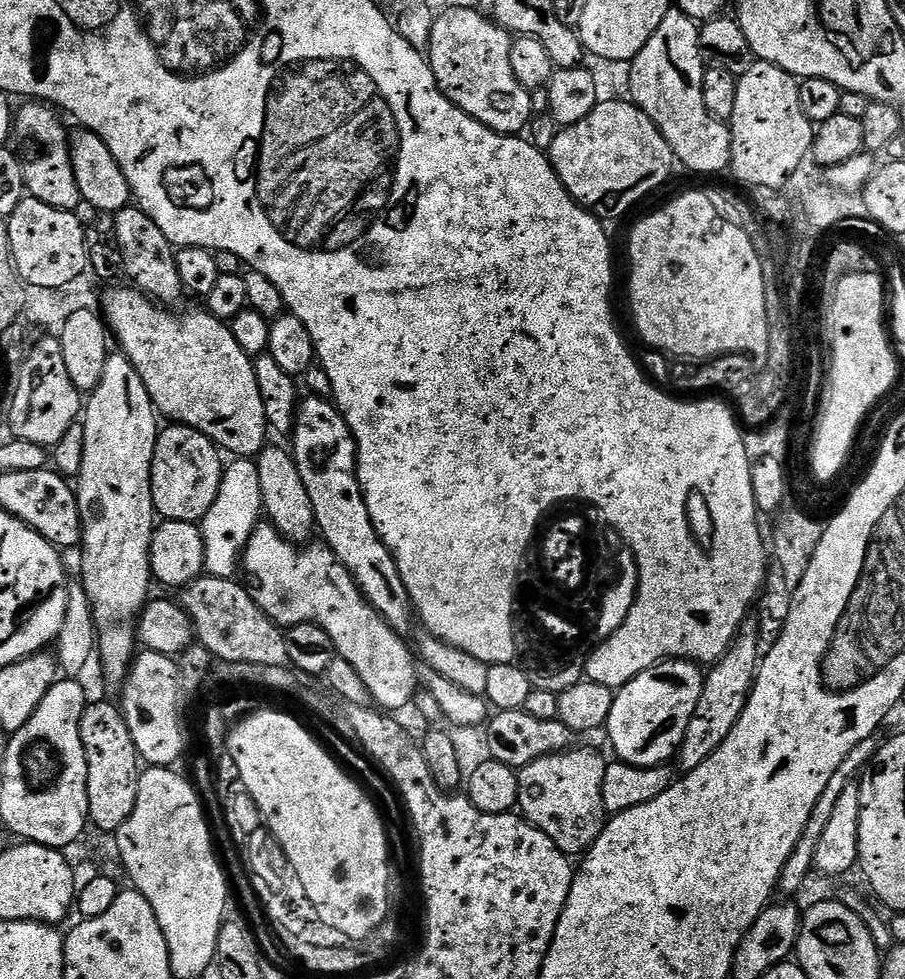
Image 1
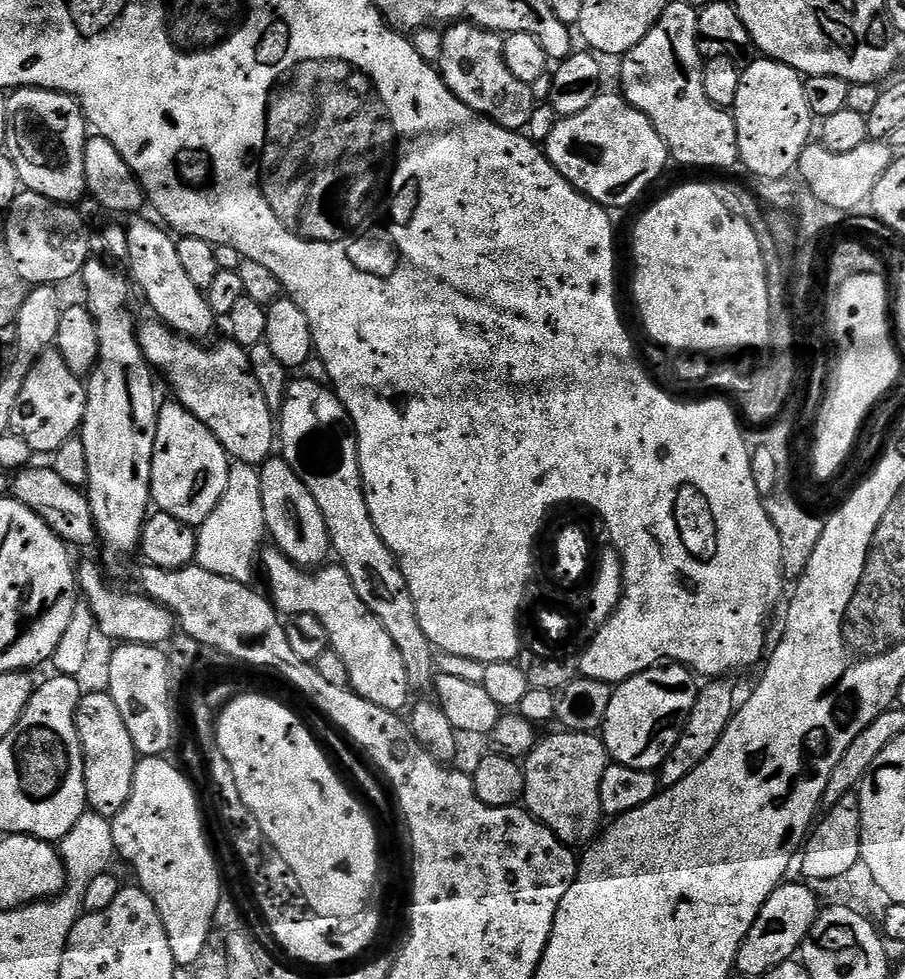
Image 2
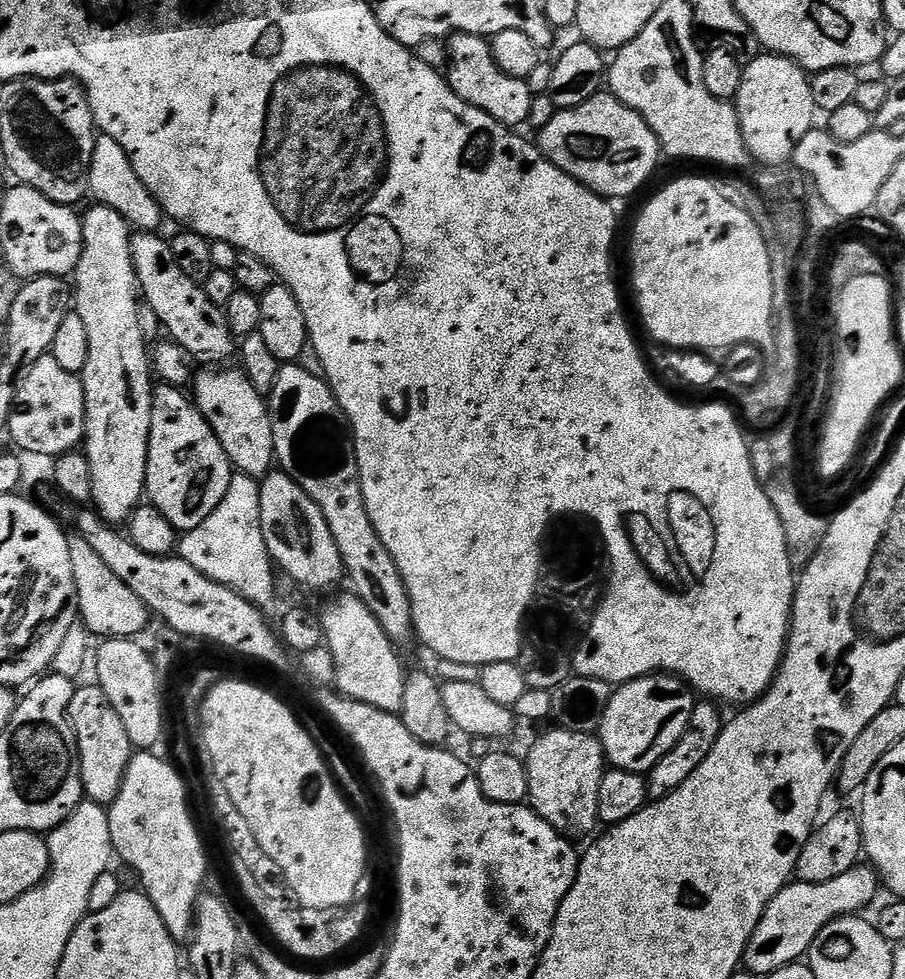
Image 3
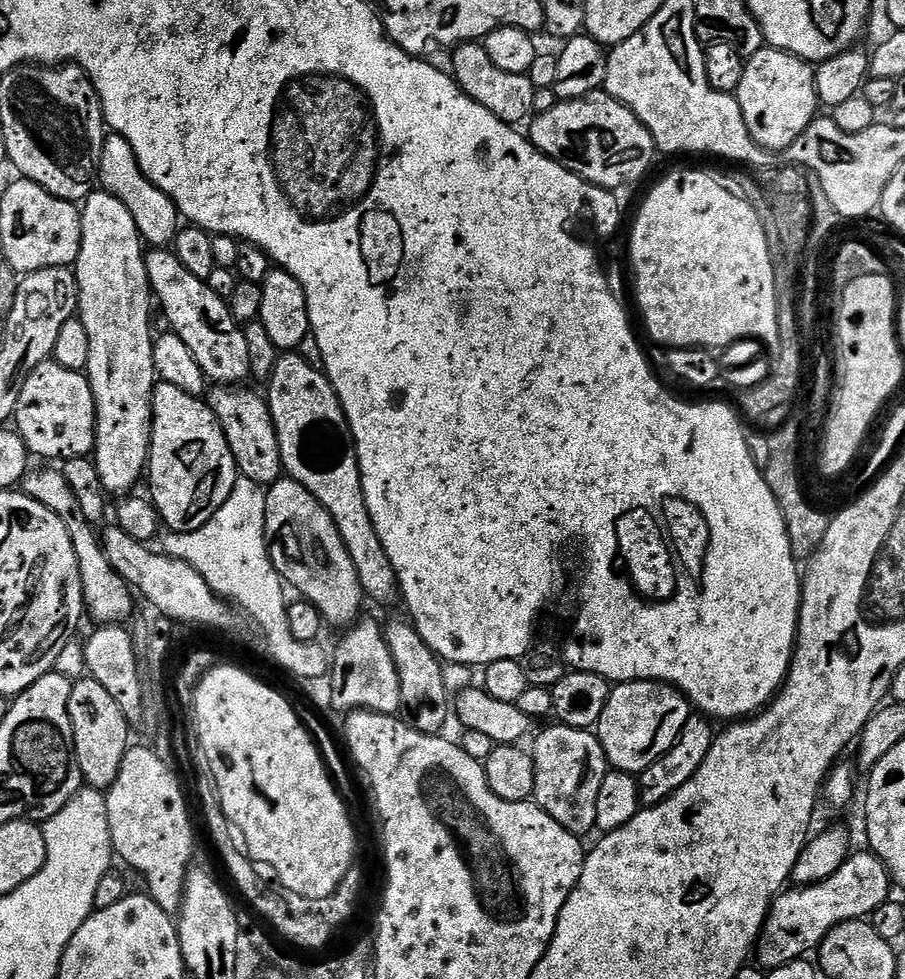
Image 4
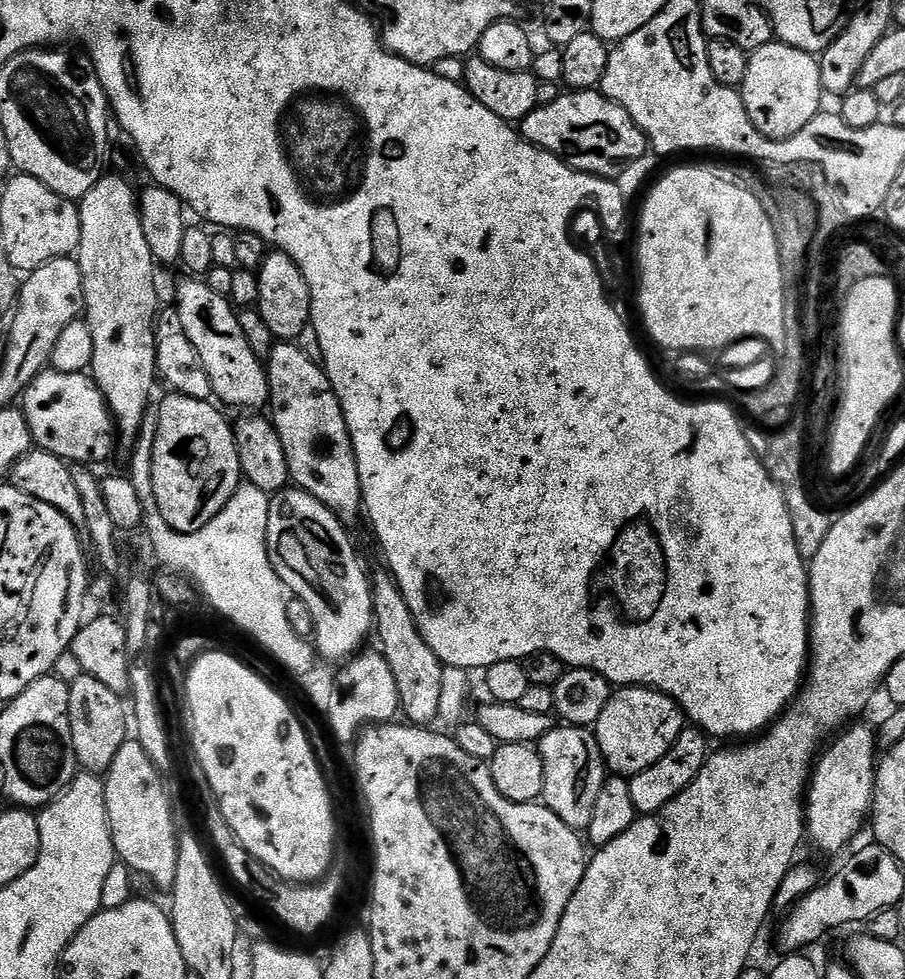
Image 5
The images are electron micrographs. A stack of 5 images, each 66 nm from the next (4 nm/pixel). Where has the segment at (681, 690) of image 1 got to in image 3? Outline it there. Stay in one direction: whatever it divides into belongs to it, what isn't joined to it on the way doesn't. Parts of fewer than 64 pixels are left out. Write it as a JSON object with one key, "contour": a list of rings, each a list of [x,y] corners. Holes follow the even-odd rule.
{"contour":[[[671,674],[640,676],[636,680],[631,680],[629,684],[619,685],[612,693],[610,706],[606,706],[606,714],[602,714],[598,733],[607,763],[613,768],[621,768],[627,772],[647,774],[676,745],[678,738],[682,738],[686,722],[690,722],[690,714],[697,703],[693,689],[689,688],[680,677]]]}

